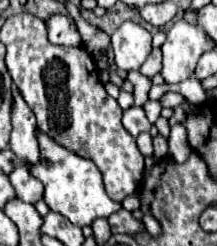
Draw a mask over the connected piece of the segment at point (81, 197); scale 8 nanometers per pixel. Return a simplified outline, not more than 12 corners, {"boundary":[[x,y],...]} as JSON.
{"boundary":[[38,132],[52,212],[84,228],[122,206],[110,200],[92,160]]}

